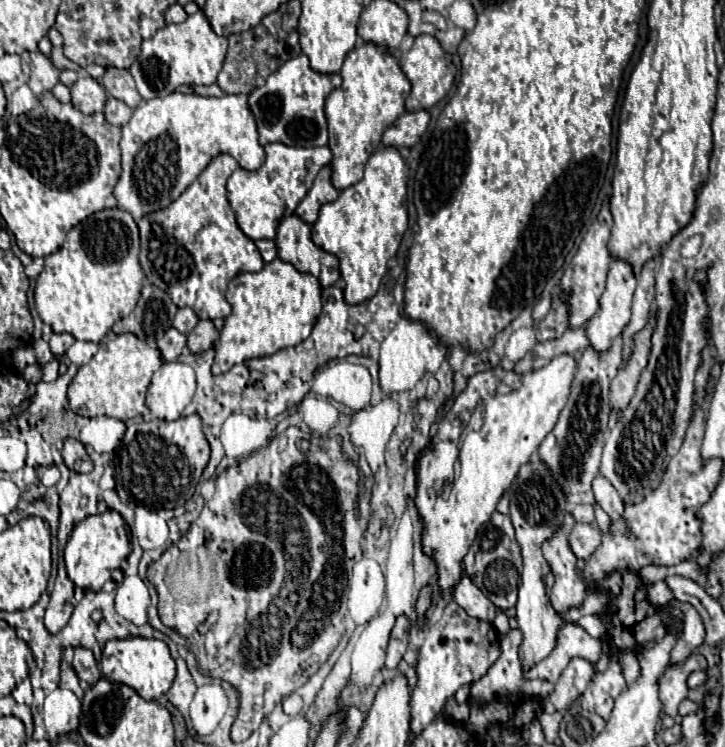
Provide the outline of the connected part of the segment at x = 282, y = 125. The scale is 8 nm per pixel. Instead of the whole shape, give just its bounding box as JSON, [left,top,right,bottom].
[249,54,333,146]

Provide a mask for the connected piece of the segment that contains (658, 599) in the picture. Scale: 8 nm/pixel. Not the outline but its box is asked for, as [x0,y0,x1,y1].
[647,582,671,606]

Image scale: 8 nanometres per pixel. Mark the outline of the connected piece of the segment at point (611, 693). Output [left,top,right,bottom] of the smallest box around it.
[579,656,627,720]

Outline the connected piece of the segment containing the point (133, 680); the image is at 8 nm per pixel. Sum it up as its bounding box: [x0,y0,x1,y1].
[101,636,175,700]

